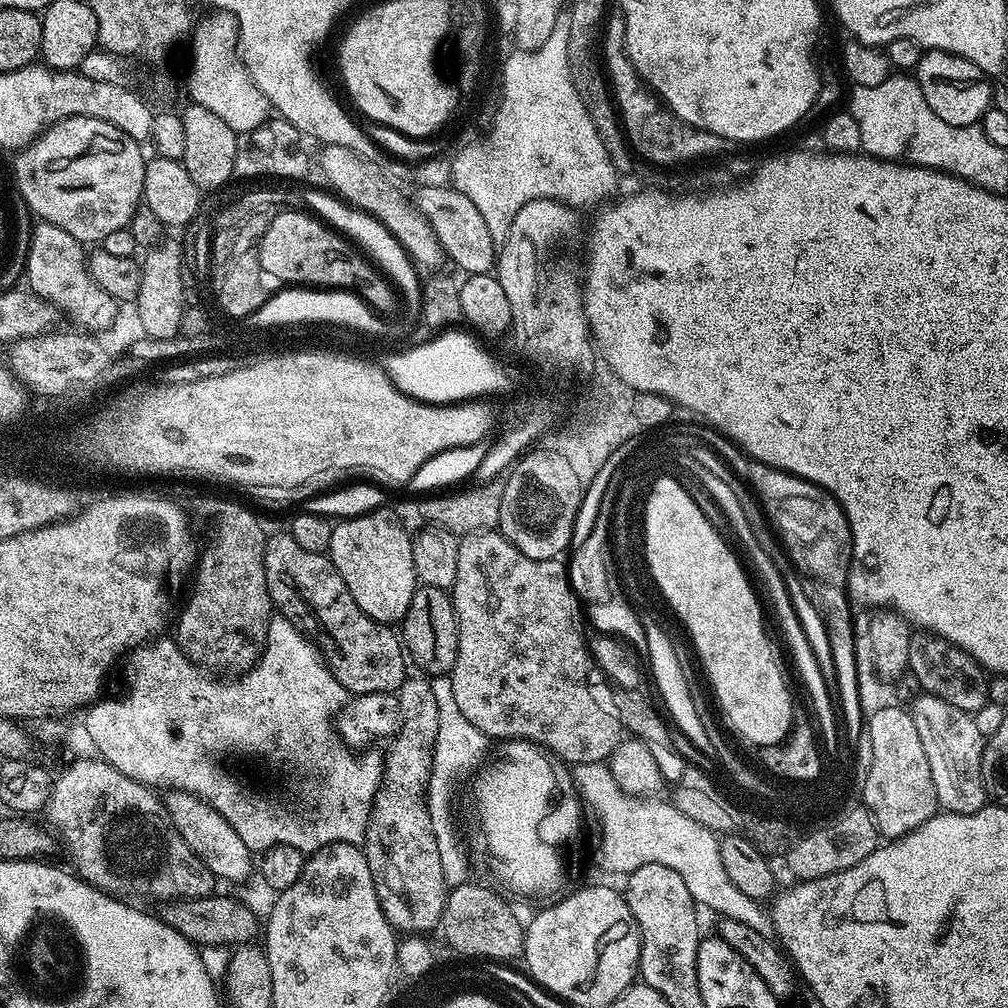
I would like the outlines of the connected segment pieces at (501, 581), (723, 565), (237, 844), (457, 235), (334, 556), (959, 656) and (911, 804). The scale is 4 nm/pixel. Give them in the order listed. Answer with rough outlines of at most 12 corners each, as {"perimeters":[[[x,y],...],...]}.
{"perimeters":[[[459,537],[458,710],[568,766],[626,731],[565,561]],[[684,492],[648,504],[652,568],[719,715],[752,746],[792,729],[756,592]],[[172,790],[172,825],[217,881],[244,880],[254,854],[193,792]],[[451,186],[419,189],[420,213],[460,268],[491,273],[498,241]],[[391,511],[341,519],[327,555],[379,624],[403,621],[418,581]],[[913,635],[908,671],[963,712],[988,702],[980,663],[941,636]],[[907,707],[872,722],[866,786],[881,837],[937,815],[930,762]]]}

